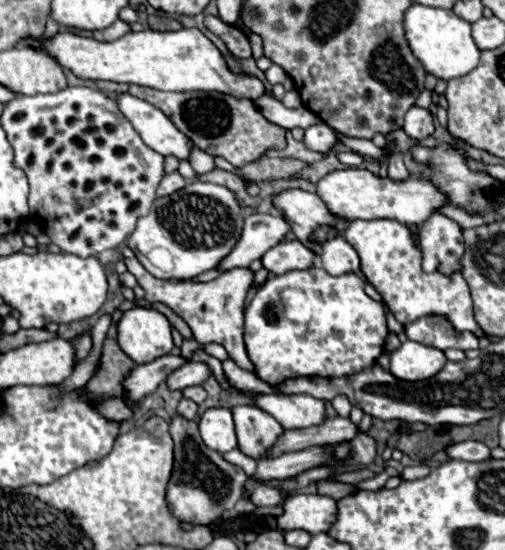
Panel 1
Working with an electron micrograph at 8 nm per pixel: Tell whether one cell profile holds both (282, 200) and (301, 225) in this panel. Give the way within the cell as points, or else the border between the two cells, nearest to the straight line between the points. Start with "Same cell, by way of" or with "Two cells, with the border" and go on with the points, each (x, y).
Same cell, by way of (291, 214)

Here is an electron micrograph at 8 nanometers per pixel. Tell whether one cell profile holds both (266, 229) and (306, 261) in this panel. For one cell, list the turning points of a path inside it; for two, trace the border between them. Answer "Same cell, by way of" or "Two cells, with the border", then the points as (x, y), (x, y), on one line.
Two cells, with the border (261, 260), (268, 249), (283, 242), (286, 238)

